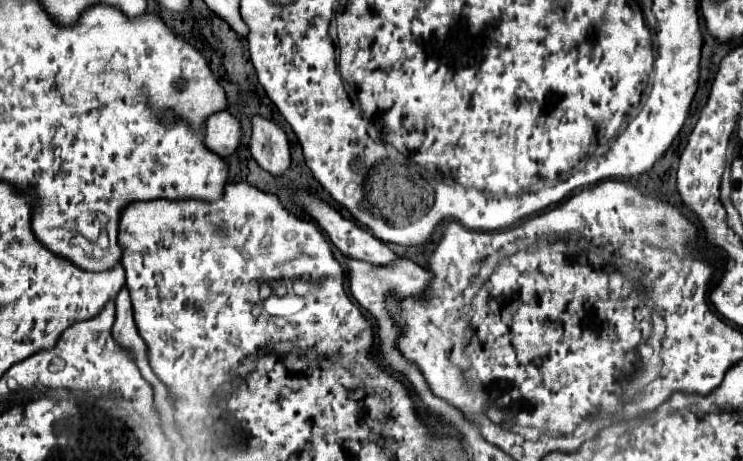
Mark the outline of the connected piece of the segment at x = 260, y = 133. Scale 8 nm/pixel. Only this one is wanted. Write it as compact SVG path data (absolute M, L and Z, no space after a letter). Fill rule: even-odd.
M252 117L250 153L256 163L274 177L282 177L290 169L290 143L286 133L264 117Z

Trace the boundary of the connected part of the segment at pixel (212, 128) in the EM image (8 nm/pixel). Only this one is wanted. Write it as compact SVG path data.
M220 111L206 121L206 145L220 157L232 155L242 141L242 123L228 111Z

